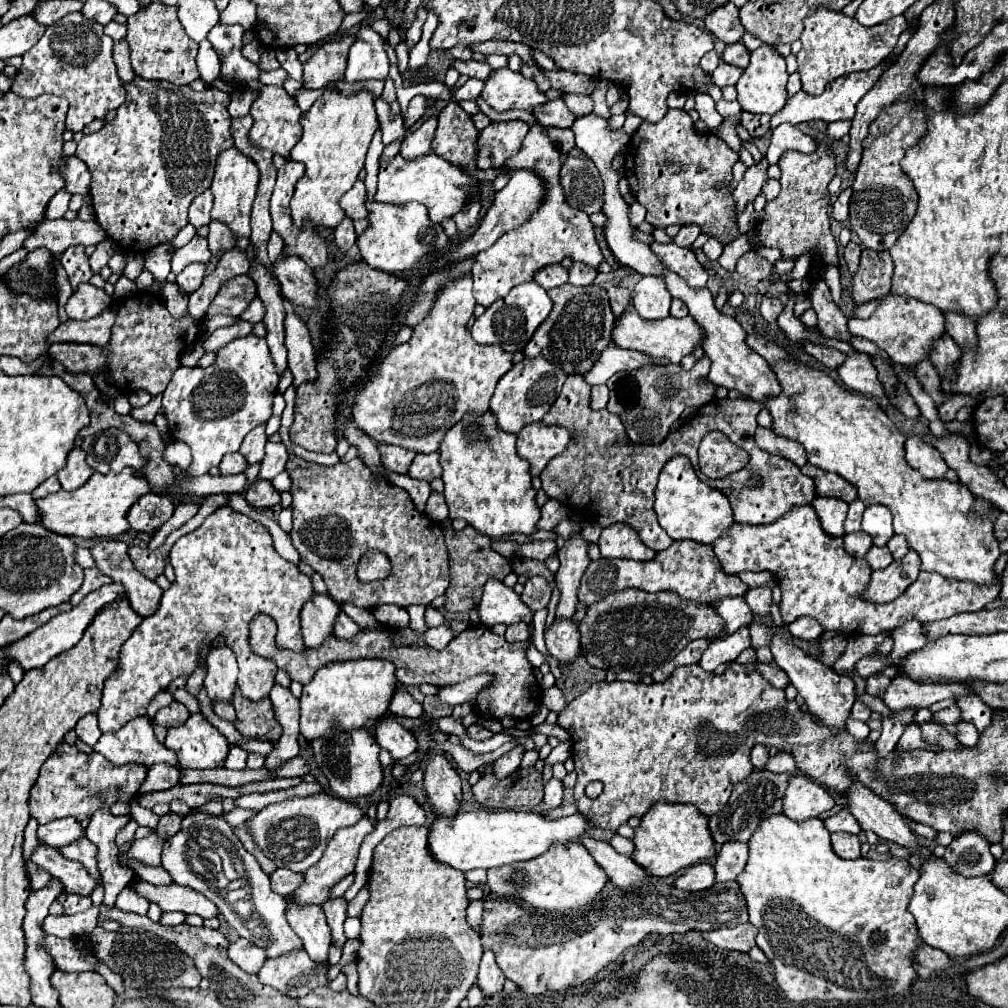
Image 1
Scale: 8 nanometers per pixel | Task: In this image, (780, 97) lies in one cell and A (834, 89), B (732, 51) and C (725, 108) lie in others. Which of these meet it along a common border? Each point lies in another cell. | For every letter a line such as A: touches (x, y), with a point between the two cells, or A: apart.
A: touches (781, 107)
B: touches (748, 62)
C: touches (739, 105)

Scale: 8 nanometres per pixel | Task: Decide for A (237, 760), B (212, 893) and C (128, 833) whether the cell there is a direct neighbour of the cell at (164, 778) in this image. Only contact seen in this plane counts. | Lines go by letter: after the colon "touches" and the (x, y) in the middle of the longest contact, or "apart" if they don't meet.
A: apart
B: apart
C: apart

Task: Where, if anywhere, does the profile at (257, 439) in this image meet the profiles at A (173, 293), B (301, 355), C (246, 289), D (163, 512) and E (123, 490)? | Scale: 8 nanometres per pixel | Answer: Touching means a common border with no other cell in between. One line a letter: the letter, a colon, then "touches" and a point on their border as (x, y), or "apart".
A: apart
B: apart
C: apart
D: apart
E: apart

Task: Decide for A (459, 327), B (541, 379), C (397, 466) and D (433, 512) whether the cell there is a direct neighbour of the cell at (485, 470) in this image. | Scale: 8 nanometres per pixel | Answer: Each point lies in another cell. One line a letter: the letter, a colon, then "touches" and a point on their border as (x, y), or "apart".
A: touches (458, 422)
B: touches (498, 424)
C: apart
D: touches (446, 504)

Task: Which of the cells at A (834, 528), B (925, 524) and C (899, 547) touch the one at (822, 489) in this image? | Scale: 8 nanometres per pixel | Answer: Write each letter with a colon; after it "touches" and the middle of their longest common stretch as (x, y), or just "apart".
A: touches (830, 497)
B: touches (838, 475)
C: apart

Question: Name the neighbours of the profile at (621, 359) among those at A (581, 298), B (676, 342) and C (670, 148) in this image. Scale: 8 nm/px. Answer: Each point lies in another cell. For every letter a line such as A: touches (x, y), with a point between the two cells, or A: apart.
A: touches (597, 359)
B: touches (635, 350)
C: apart

